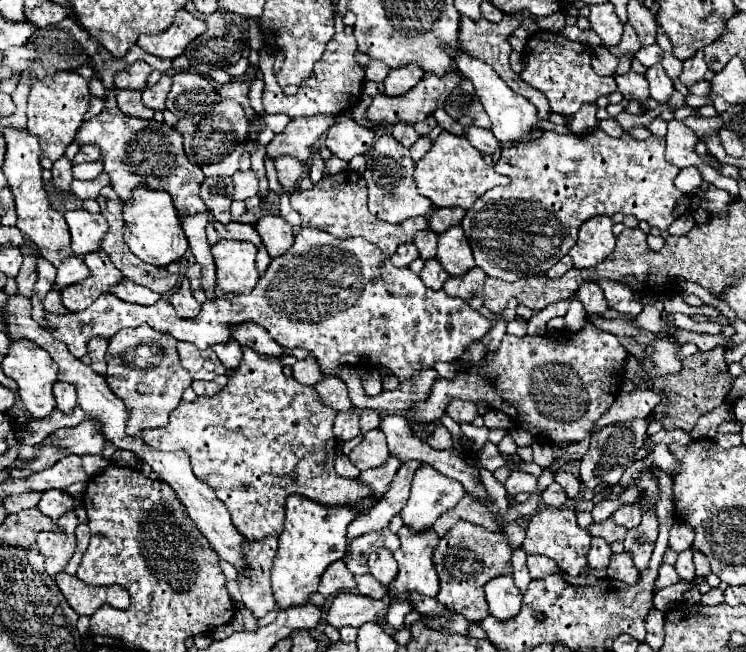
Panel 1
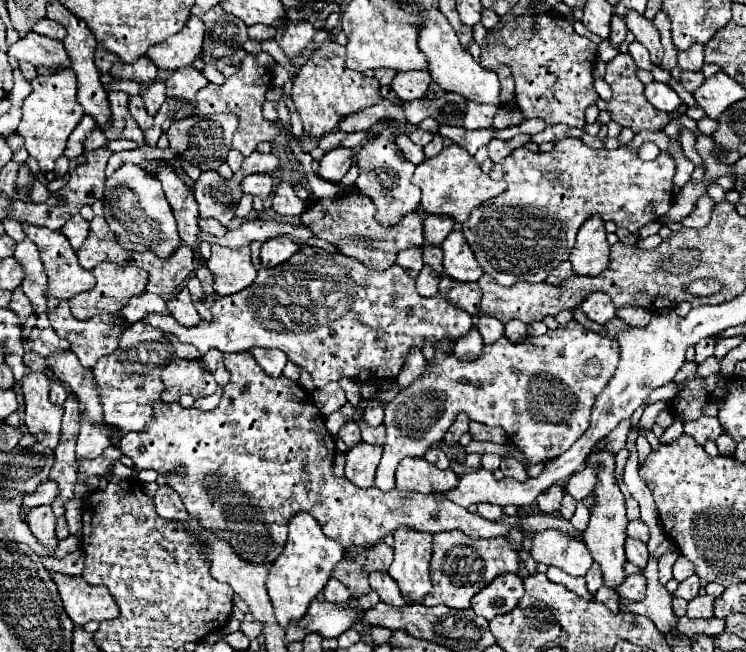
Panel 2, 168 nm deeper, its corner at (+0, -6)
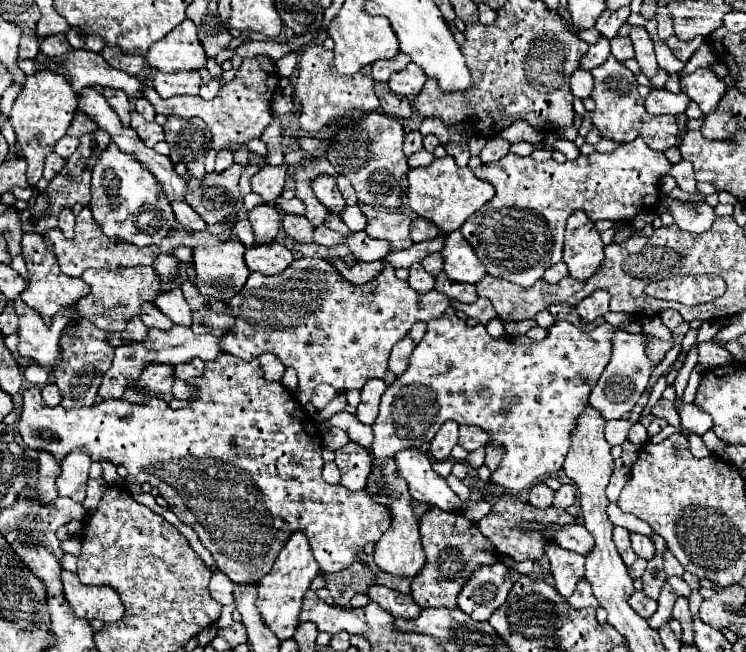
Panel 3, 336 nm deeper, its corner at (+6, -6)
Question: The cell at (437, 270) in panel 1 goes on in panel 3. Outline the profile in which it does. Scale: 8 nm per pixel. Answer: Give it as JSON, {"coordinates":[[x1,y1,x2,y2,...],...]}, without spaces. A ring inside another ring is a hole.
{"coordinates":[[416,262,416,264,412,264,412,268,410,268,408,284,410,284,412,290,416,290,416,292,420,292,420,294,426,294,426,292,430,292,430,290,434,288,434,276,428,274,428,272,422,268,422,264]]}

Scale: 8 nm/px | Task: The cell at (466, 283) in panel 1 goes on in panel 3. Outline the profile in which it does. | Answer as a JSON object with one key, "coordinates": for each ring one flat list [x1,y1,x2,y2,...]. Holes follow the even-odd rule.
{"coordinates":[[444,272,438,274,436,278,436,284,434,284,434,290,446,294,448,298,452,300,458,300,458,302,466,302,466,304,472,304,478,300,478,294,476,294,476,286,474,284,462,284,462,282,454,282,450,280]]}

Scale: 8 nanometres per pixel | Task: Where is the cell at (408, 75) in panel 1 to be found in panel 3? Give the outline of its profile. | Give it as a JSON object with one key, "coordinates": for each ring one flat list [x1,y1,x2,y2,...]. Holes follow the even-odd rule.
{"coordinates":[[410,62,404,70,392,74,392,78,388,80,388,86,394,94,400,94,400,96,418,96,420,90,424,88,424,72,414,64]]}

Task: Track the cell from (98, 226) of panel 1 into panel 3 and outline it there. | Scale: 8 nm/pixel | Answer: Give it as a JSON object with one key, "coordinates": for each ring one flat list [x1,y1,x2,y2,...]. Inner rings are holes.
{"coordinates":[[62,210,58,216,58,228,68,240,74,236,74,224,76,224,76,216,72,214,72,210]]}

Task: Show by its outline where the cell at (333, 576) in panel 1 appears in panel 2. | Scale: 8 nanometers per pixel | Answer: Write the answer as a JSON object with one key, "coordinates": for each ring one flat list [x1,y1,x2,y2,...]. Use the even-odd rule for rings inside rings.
{"coordinates":[[330,578,326,588,324,588,324,596,328,602,348,602,350,600,350,592,346,586,342,586,342,582,338,582,336,578]]}

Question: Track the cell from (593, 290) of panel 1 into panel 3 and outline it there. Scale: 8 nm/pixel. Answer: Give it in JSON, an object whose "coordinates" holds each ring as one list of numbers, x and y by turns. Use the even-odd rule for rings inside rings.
{"coordinates":[[598,290,594,294,590,294,588,298,584,298,578,306,576,312,586,320,586,322,594,322,598,316,604,316,608,312,608,302,610,302,610,294,606,290]]}

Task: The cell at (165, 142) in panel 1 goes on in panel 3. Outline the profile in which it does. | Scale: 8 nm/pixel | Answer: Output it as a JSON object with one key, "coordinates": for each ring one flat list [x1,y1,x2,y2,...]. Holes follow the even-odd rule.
{"coordinates":[[104,88,102,96,110,104,110,108,120,116,120,122,124,126,130,126,130,100,128,100,128,96,122,90,112,90,112,88]]}

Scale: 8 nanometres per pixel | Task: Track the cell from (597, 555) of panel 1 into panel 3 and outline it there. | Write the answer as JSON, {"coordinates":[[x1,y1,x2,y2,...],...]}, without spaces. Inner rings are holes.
{"coordinates":[[582,578,576,584,576,590,568,598,568,602,572,602,572,606,578,606,578,608,600,608,600,602,594,598,592,586,590,586,590,582,586,578]]}

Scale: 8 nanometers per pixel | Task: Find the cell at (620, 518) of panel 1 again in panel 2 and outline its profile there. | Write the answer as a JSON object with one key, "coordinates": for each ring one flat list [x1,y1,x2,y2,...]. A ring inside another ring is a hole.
{"coordinates":[[634,520,634,522,630,522,626,534,628,534,630,538,638,538,638,540,642,540,644,544,646,544,648,538,650,538,650,534,648,534,648,526,646,526,642,520]]}

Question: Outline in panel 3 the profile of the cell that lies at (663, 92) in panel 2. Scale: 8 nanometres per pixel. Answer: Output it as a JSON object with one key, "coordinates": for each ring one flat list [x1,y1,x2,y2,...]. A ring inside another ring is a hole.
{"coordinates":[[660,88,660,90,652,90,648,94,646,110,650,114,672,114,672,116,676,116,676,114,682,114,686,110,688,102,690,102,690,98,684,92,674,94,666,88]]}

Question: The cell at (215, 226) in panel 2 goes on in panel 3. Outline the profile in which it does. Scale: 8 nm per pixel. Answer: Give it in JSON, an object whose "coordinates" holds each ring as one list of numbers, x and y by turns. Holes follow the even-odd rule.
{"coordinates":[[174,202,172,210,176,214,178,224,190,228,190,230,206,230,206,222,186,204,186,202]]}

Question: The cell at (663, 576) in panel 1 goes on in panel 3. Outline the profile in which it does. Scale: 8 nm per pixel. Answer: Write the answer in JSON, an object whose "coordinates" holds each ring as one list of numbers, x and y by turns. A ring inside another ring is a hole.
{"coordinates":[[672,576,667,578,667,582,672,586,677,596,686,596,686,598,690,596,691,589,682,577]]}

